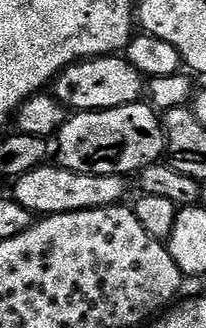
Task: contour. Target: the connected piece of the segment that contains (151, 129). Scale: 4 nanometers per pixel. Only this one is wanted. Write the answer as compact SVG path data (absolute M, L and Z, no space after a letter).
M144 101L132 102L110 110L74 113L66 117L55 135L56 165L76 174L133 176L144 166L160 163L164 154L165 127L162 119L158 111Z

